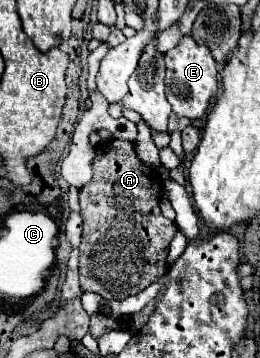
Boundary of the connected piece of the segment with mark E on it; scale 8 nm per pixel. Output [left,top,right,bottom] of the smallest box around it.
[164,35,220,119]

